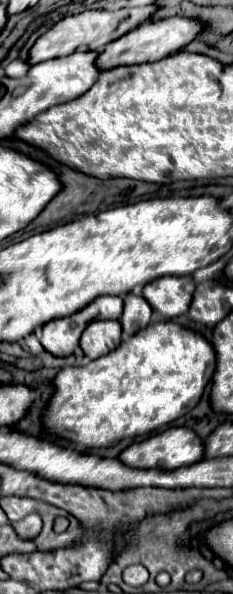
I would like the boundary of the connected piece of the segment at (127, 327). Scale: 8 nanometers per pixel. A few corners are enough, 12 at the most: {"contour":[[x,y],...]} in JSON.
{"contour":[[128,295],[120,317],[124,337],[150,323],[152,307],[142,295]]}

